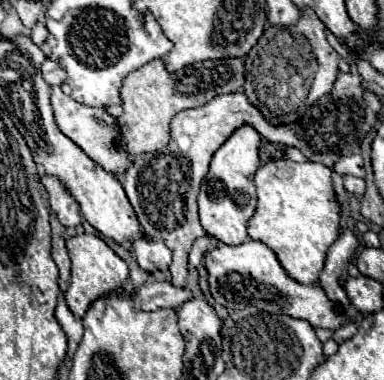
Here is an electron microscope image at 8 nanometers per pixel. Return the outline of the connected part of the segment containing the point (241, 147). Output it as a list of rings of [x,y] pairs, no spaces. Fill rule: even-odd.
[[[242,125],[234,131],[232,137],[214,153],[210,171],[202,181],[202,189],[198,195],[198,209],[200,209],[200,223],[206,235],[216,237],[226,245],[240,245],[248,241],[248,221],[256,211],[256,187],[254,187],[254,173],[260,165],[258,157],[260,135],[250,125]]]

